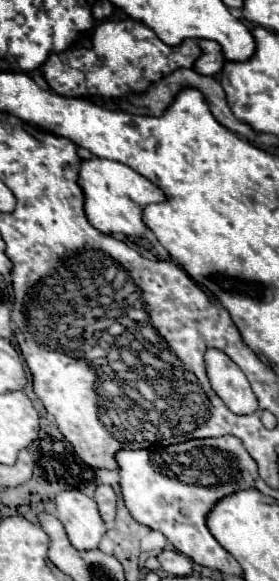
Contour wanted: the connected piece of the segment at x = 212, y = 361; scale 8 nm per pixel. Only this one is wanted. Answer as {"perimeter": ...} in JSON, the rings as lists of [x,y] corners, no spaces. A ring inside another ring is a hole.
{"perimeter":[[[207,349],[205,369],[211,389],[233,413],[254,413],[258,409],[257,397],[245,373],[219,349]]]}

